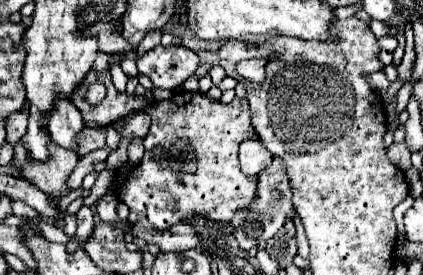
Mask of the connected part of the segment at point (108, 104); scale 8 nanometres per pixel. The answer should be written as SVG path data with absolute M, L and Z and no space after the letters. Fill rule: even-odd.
M91 70L89 76L84 78L81 86L73 92L71 100L81 114L83 114L85 122L95 122L95 124L101 124L101 126L109 126L109 124L125 118L135 108L145 106L143 98L133 98L133 96L127 96L127 94L119 94L115 90L115 86L111 84L111 74L107 70L103 70L103 72ZM93 82L103 82L105 88L107 88L107 96L97 106L91 106L84 98L85 91L89 84L93 84Z

